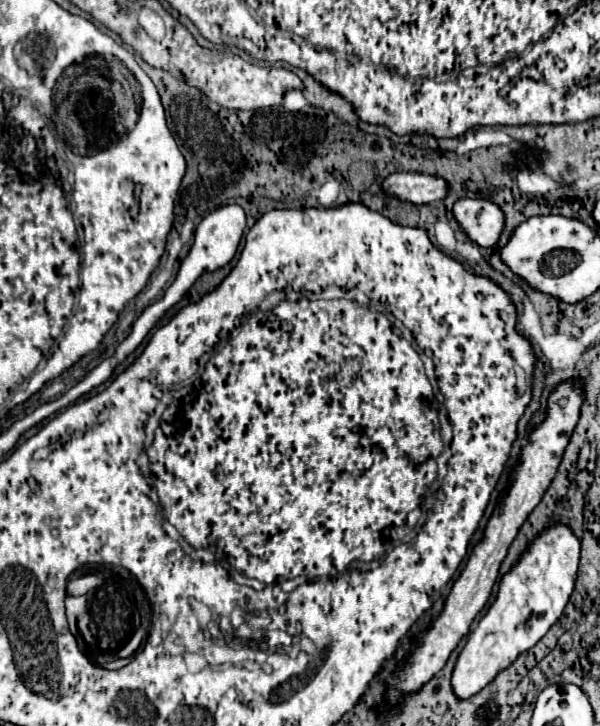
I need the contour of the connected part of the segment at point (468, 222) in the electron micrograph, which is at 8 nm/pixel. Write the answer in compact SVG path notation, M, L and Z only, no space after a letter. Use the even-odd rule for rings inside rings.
M460 198L452 206L452 216L464 234L478 246L494 246L504 228L504 212L490 200Z

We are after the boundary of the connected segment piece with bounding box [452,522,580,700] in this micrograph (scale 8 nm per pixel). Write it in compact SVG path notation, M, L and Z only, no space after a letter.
M564 522L544 528L528 544L518 562L502 576L496 602L478 622L474 632L470 632L466 646L456 660L452 672L452 692L456 698L466 700L480 692L502 668L508 668L518 654L530 650L550 630L564 612L574 590L578 558L580 540Z

